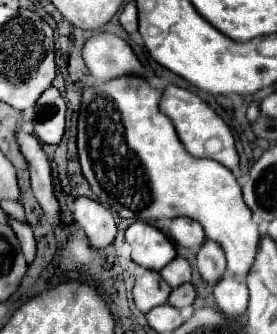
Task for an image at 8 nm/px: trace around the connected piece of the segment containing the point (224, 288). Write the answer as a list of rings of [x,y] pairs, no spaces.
[[[225,275],[221,279],[221,283],[217,283],[213,287],[215,293],[215,301],[217,307],[229,315],[229,317],[241,317],[247,311],[247,303],[249,303],[249,289],[247,285],[233,277],[233,275]]]

